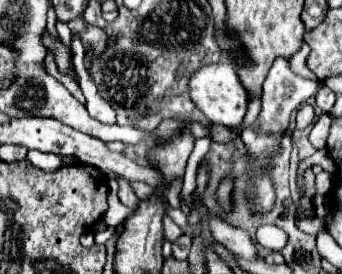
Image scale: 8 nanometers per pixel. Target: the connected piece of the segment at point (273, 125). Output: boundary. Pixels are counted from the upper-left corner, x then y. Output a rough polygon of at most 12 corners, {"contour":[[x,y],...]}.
{"contour":[[275,59],[263,107],[241,139],[259,163],[279,151],[291,111],[321,83]]}

